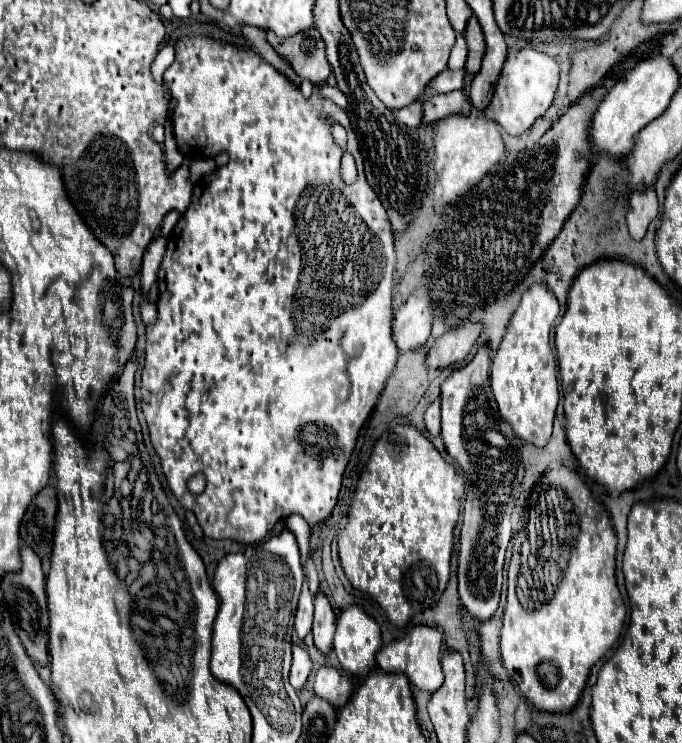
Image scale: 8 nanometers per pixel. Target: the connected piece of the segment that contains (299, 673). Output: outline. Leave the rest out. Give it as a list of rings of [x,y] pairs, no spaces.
[[[293,646],[293,664],[289,672],[291,686],[299,692],[305,686],[305,680],[309,674],[311,674],[311,660],[309,660],[307,650],[301,646]]]

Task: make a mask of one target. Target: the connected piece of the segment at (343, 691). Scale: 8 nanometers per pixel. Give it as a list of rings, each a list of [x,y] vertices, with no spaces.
[[[321,666],[315,674],[315,684],[313,690],[317,696],[321,696],[323,700],[331,702],[335,708],[341,708],[343,704],[347,704],[351,692],[353,692],[353,682],[351,678],[347,678],[345,674],[341,674],[335,666]]]

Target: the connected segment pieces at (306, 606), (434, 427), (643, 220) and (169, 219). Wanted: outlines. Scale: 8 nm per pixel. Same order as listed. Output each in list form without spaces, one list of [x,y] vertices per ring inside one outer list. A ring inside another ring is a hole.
[[[305,578],[301,598],[299,598],[299,608],[295,614],[295,630],[297,630],[299,638],[305,638],[311,632],[311,626],[313,626],[313,596],[309,592],[307,578]]]
[[[435,400],[429,404],[425,412],[425,424],[431,436],[437,436],[441,432],[441,400]]]
[[[643,186],[641,190],[633,190],[629,198],[629,214],[627,214],[627,226],[629,234],[635,240],[641,240],[647,232],[647,226],[659,212],[659,202],[653,186]]]
[[[171,210],[171,212],[167,212],[165,214],[165,218],[163,218],[163,224],[161,224],[161,236],[169,236],[169,232],[173,230],[173,226],[177,224],[177,220],[179,220],[179,212],[175,212],[175,210]]]

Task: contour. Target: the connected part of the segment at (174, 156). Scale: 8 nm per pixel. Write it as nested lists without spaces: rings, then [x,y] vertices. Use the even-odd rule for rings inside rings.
[[[169,118],[165,122],[165,132],[167,132],[165,134],[165,142],[163,142],[163,148],[165,148],[165,168],[167,168],[167,172],[175,172],[181,166],[181,162],[183,162],[183,154],[179,152],[177,144],[175,144],[175,138],[171,134]]]

